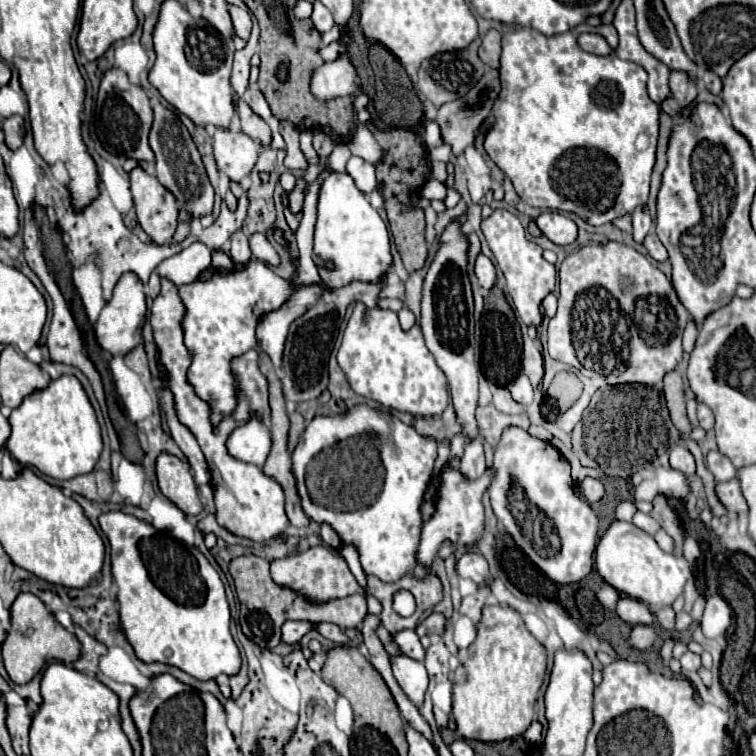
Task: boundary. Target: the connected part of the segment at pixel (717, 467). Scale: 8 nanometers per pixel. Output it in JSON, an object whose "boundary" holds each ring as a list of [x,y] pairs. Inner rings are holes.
{"boundary":[[[709,451],[707,457],[705,457],[705,465],[713,473],[717,483],[729,481],[729,479],[733,479],[737,475],[737,469],[733,467],[733,463],[719,451]]]}

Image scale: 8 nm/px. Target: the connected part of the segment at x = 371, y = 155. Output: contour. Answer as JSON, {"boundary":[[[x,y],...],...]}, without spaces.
{"boundary":[[[363,109],[357,115],[357,133],[353,133],[353,137],[349,139],[349,149],[353,155],[359,155],[369,163],[379,165],[383,151],[381,151],[381,145],[377,143],[377,139],[373,137],[373,133],[369,131],[367,121],[369,121],[369,113]]]}

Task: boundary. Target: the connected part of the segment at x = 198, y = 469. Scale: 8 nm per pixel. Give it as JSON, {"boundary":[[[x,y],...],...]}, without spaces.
{"boundary":[[[163,387],[163,401],[165,401],[169,427],[171,427],[171,437],[179,445],[179,449],[185,453],[191,469],[195,471],[195,483],[199,487],[205,487],[209,483],[209,469],[207,469],[205,457],[203,457],[193,433],[177,419],[175,405],[173,405],[173,393],[169,393],[169,387]]]}

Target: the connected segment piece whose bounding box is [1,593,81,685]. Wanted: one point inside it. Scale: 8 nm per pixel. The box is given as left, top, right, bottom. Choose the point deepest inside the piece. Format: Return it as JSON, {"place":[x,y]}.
{"place":[35,637]}

